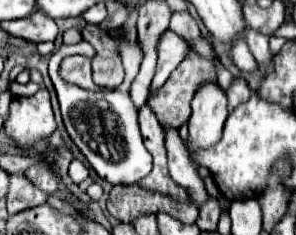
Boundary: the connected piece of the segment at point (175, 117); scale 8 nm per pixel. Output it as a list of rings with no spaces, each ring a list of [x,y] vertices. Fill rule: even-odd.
[[[192,48],[188,52],[188,56],[182,60],[182,64],[170,74],[170,78],[164,82],[162,88],[158,88],[158,92],[154,92],[150,98],[148,98],[148,106],[152,108],[152,112],[156,114],[158,122],[164,126],[164,128],[174,128],[174,130],[180,130],[182,124],[188,122],[190,118],[190,100],[194,96],[194,92],[198,90],[198,86],[204,82],[204,80],[216,80],[216,70],[214,70],[214,64],[206,58],[200,58]]]

